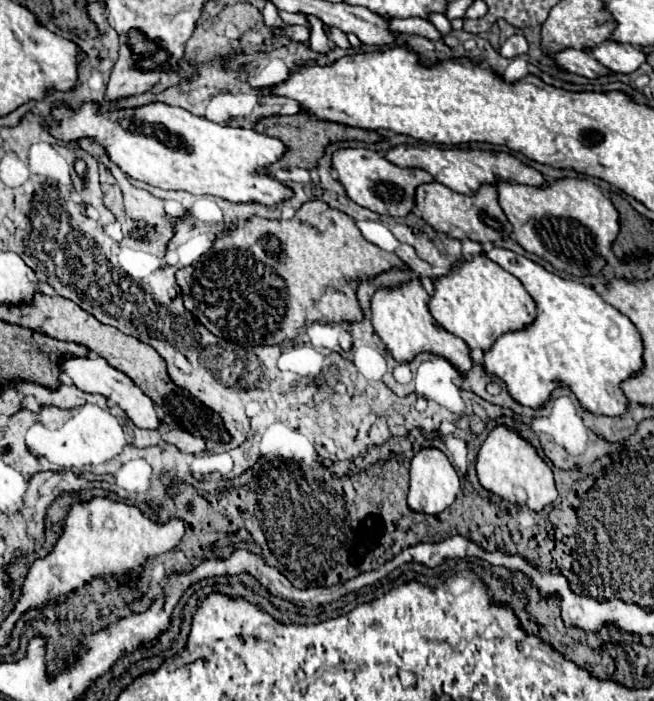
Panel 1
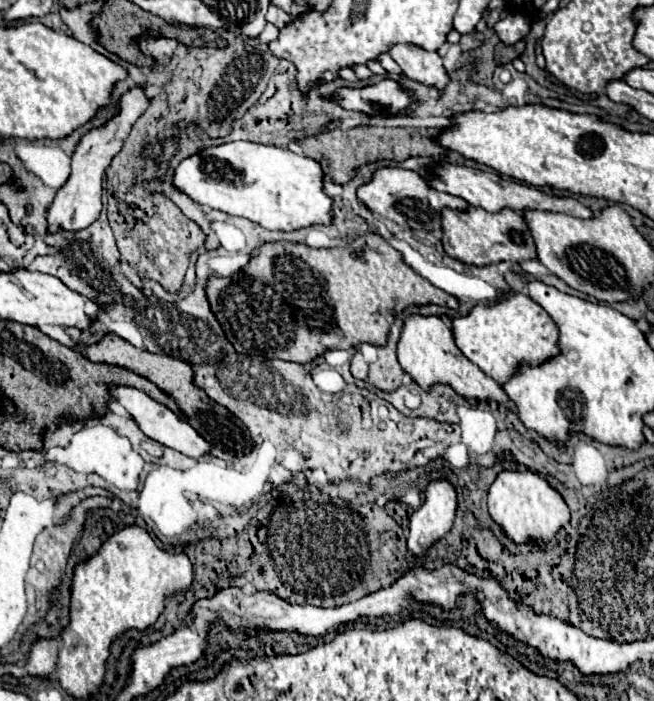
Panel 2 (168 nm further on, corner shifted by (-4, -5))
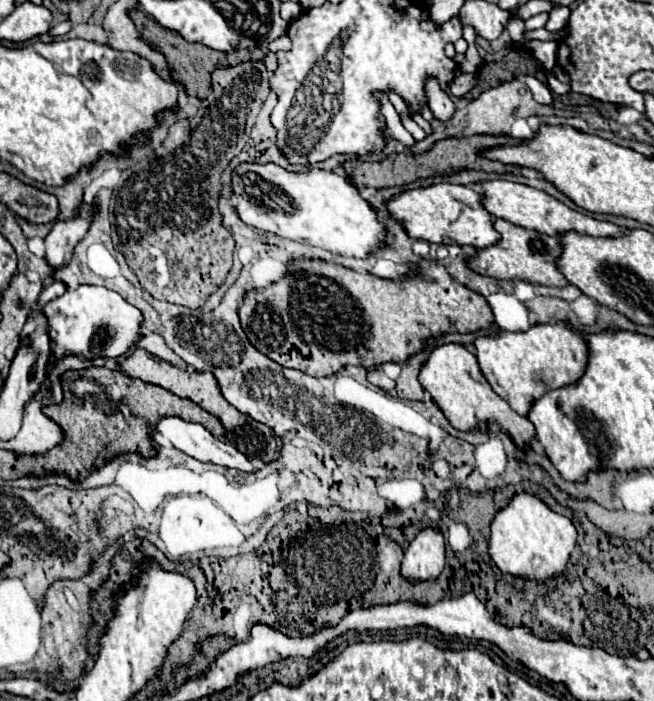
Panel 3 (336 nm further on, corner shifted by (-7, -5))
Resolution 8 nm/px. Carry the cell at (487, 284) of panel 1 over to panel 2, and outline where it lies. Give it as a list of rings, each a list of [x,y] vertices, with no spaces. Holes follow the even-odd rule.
[[[509,291],[491,305],[477,303],[467,315],[453,317],[451,331],[461,353],[497,383],[507,381],[523,361],[537,365],[557,349],[555,323],[541,305],[519,291]]]

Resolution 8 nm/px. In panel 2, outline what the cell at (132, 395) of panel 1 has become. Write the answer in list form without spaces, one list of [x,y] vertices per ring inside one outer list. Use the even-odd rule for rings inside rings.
[[[111,385],[109,387],[109,395],[127,409],[127,413],[135,419],[135,423],[139,425],[139,429],[153,441],[165,445],[165,447],[171,447],[171,449],[177,449],[181,451],[183,455],[189,455],[189,457],[199,457],[199,455],[205,455],[209,453],[209,443],[199,437],[199,433],[195,433],[195,429],[191,429],[191,425],[187,425],[185,421],[181,421],[169,407],[165,407],[163,403],[151,399],[145,391],[139,391],[139,389],[133,389],[133,387],[125,387],[125,385]]]

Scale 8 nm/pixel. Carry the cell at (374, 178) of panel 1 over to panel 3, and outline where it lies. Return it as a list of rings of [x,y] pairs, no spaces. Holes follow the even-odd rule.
[[[436,183],[426,189],[404,191],[390,199],[388,209],[394,219],[400,219],[410,237],[442,243],[442,245],[472,245],[490,247],[500,241],[500,233],[494,229],[494,219],[482,205],[484,193],[464,185]]]

